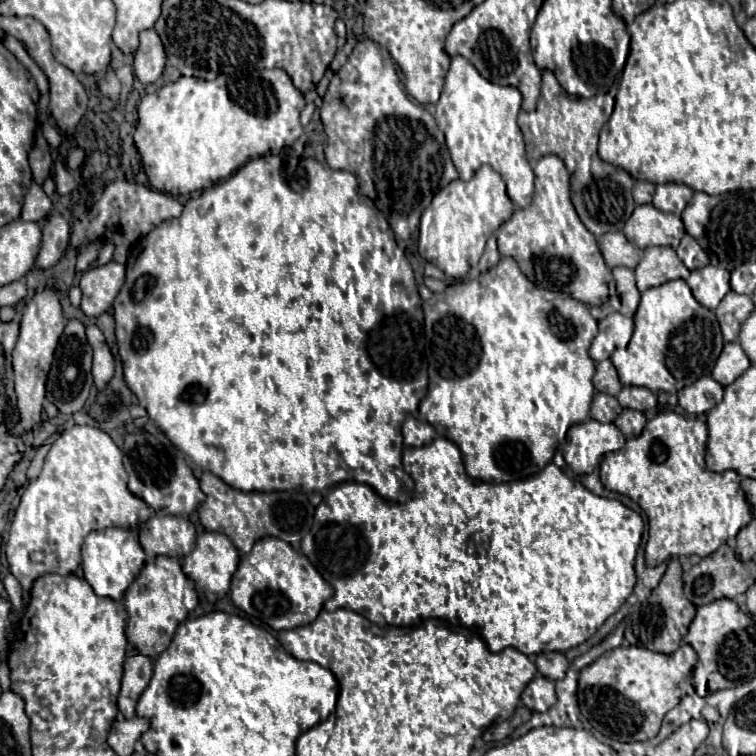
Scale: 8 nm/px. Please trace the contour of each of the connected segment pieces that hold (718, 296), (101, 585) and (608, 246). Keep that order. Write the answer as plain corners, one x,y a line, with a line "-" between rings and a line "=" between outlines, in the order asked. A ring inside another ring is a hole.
708,264
696,272
690,272
690,278
686,282
692,288
696,300
702,306
714,310
730,290
730,272
=
106,528
102,532
90,532
82,546
82,570
86,582
98,596
112,598
116,602
124,600
124,592
136,580
142,566
146,562
146,552
140,542
132,536
132,532
122,528
=
606,232
604,236
598,238
598,246
608,268
616,268
616,266
636,268
640,260
638,250
634,248
634,244
626,240
622,232

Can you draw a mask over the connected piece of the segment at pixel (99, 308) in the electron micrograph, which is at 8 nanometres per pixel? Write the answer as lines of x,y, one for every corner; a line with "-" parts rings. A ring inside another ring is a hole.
110,260
104,266
88,268
80,278
82,290
82,310
86,316
100,316
102,312
110,310
120,286
124,284
126,266

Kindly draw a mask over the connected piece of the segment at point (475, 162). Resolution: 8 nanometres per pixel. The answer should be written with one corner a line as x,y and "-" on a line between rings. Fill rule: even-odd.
454,56
434,118
446,136
446,146
462,180
470,180
482,164
488,164
502,176
510,200
526,208
534,194
534,172
526,160
522,132
516,124
520,104
518,88
488,82
464,56

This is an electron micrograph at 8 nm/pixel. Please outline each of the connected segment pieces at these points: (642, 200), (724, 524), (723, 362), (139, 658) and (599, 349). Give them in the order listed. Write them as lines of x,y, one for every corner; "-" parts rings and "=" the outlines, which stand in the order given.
636,180
634,182
634,202
636,204
648,204
648,202
652,202
654,190
656,190
656,186
652,182
=
660,412
640,436
628,438
624,448
610,452
600,464
604,488
632,498
648,516
646,564
658,566
672,556
710,556
752,520
750,502
734,470
710,472
702,464
708,428
702,420
676,412
=
734,340
728,342
720,354
720,358
716,360
716,366
712,370
712,378
716,382
720,382
722,386
732,384
746,368
750,366
750,360
746,358
742,346
=
130,648
126,652
124,662
124,678
122,678
122,690
118,696
118,708
124,714
124,718
136,716
136,702
144,688
148,686
152,678
152,658
142,656
136,648
=
620,312
608,314
604,320
600,320
598,336
590,346
590,358
600,362
610,358
616,348
626,348
630,342
632,330
634,330
632,318
626,318

